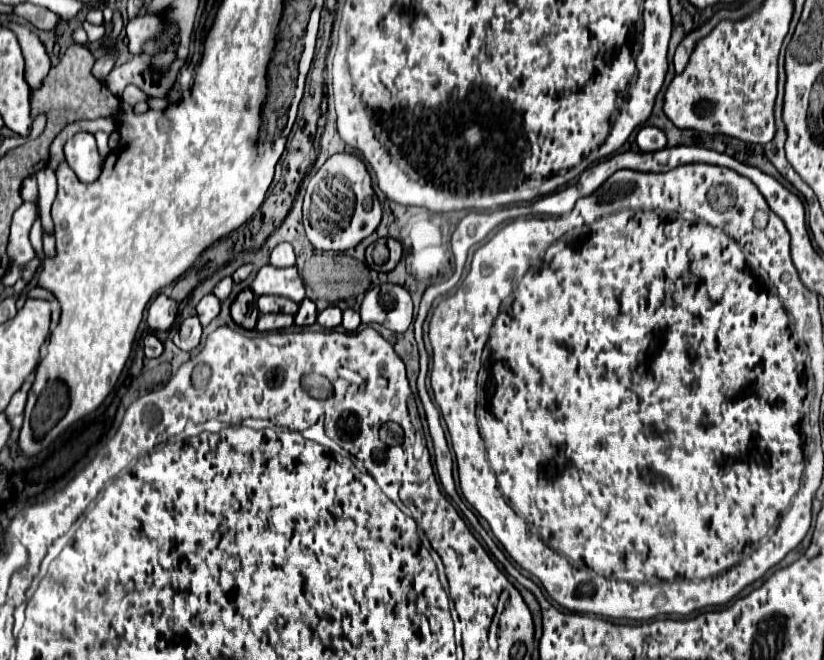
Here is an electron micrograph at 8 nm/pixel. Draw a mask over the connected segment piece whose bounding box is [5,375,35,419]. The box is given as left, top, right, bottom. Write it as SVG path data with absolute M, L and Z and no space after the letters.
M33 375L21 385L21 389L13 395L13 399L11 399L11 403L9 403L9 407L5 409L5 415L9 417L9 419L13 419L15 415L21 415L23 413L23 409L25 409L25 401L27 401L27 393L29 393L29 389L31 389L31 385L33 385Z

